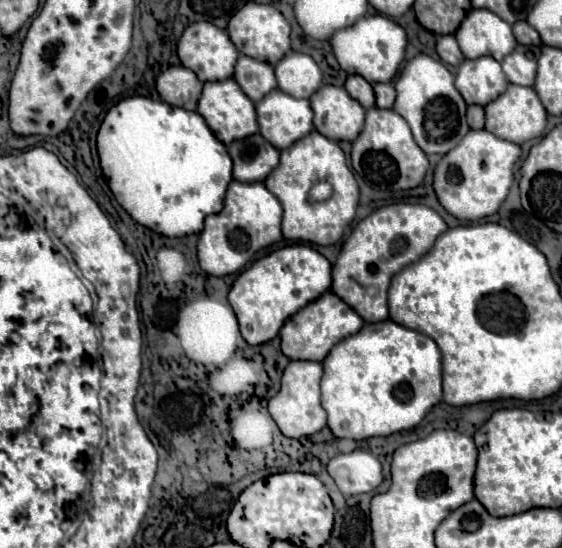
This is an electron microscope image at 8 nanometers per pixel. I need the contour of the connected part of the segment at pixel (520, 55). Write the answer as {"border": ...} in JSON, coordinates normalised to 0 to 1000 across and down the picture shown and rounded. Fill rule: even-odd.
{"border":[[[920,84],[916,95],[895,106],[895,131],[909,153],[923,157],[948,157],[956,135],[956,109],[959,88],[948,84]]]}

